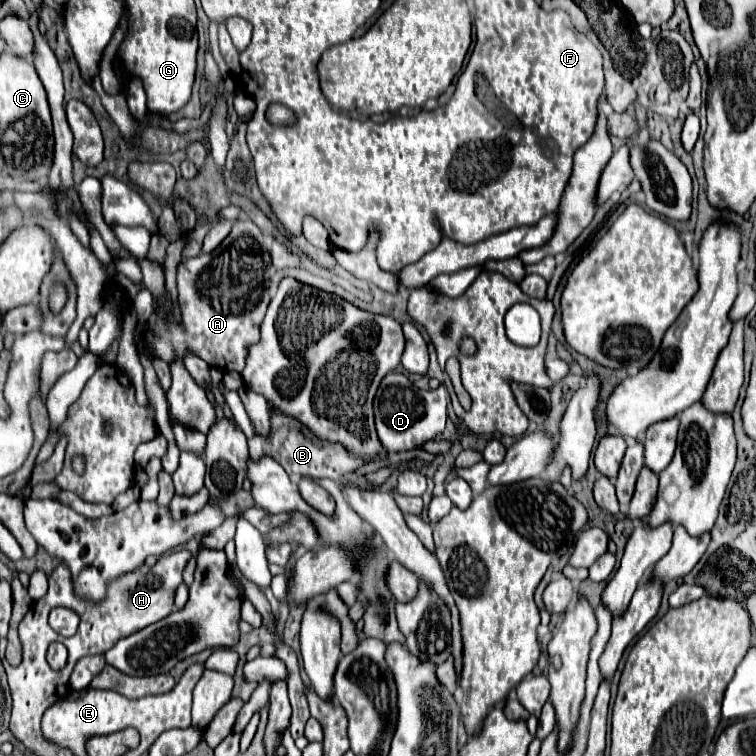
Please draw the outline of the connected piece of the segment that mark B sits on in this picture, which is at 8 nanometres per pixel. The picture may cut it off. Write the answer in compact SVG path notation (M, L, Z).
M271 408L271 434L269 434L269 438L257 436L257 438L249 440L249 456L263 458L263 454L267 454L269 458L275 458L275 462L279 462L285 468L285 472L289 474L289 478L293 482L299 482L299 476L331 478L337 482L347 472L353 472L355 468L359 468L363 464L359 458L347 454L347 450L341 444L329 444L325 440L315 438L295 418L289 418L273 408Z

